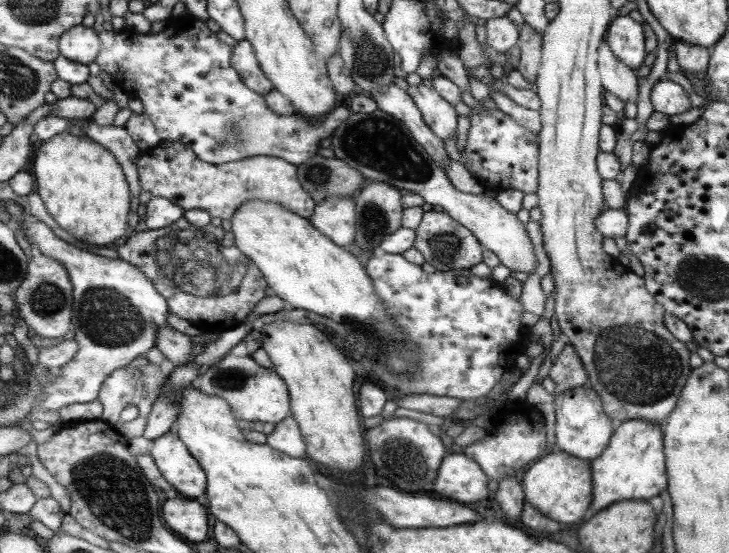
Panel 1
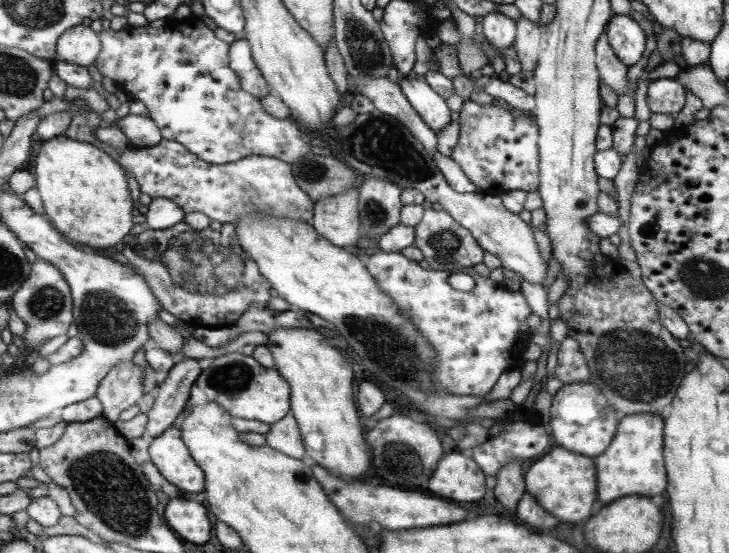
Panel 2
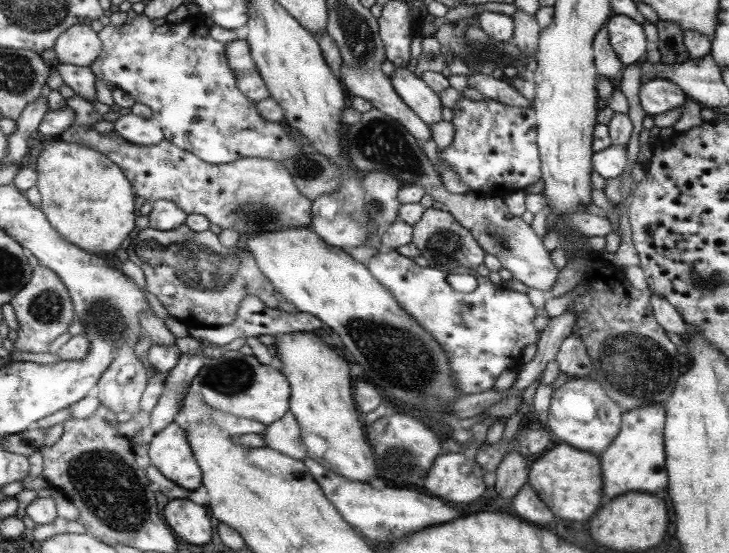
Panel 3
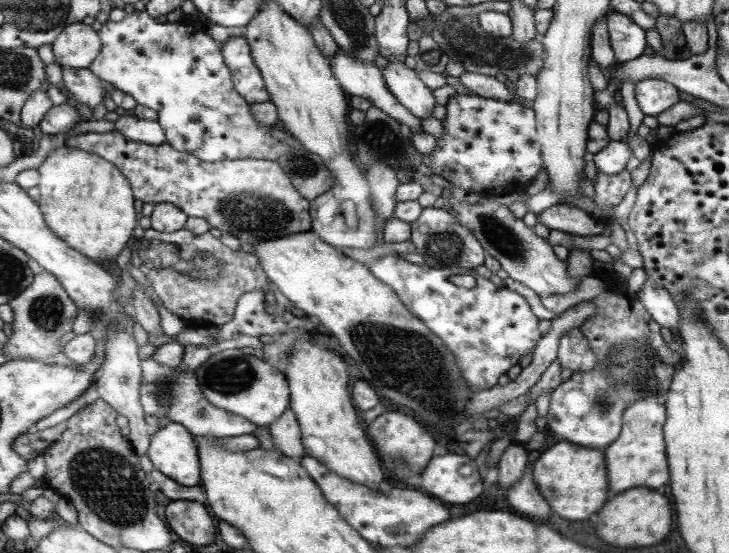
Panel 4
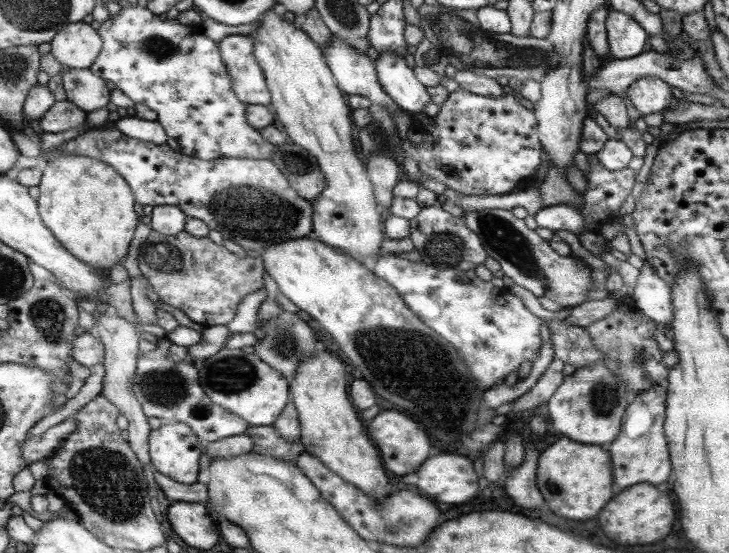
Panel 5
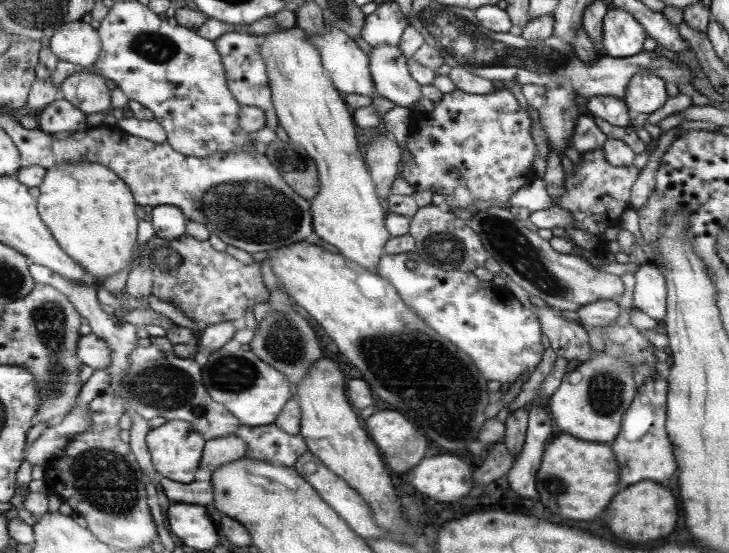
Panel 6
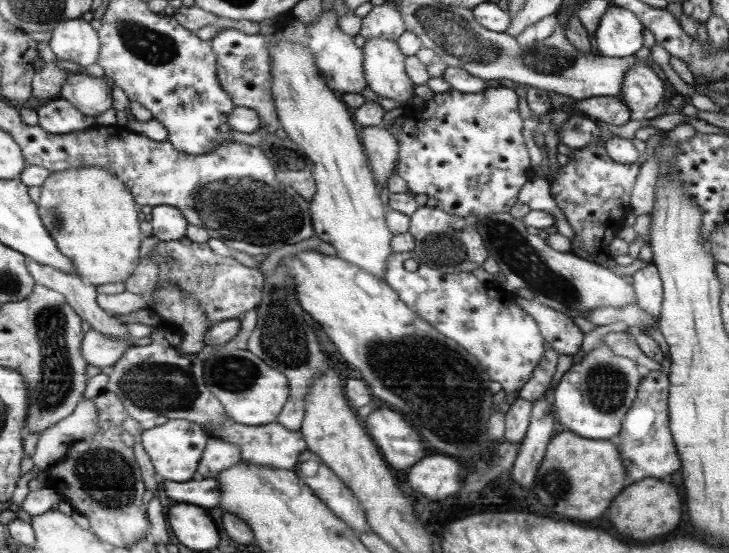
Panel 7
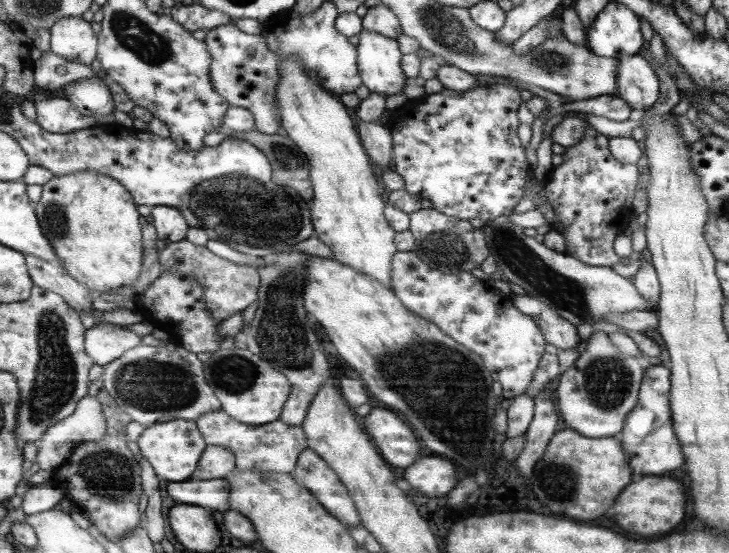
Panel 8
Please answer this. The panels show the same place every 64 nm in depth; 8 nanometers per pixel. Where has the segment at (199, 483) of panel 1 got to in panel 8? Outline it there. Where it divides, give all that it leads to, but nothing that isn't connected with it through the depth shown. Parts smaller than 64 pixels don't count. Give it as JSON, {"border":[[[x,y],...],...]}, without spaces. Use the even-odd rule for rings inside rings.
{"border":[[[179,418],[153,423],[153,426],[143,429],[136,443],[141,456],[147,459],[154,473],[159,479],[167,482],[190,480],[200,462],[201,453],[207,445],[195,421]]]}

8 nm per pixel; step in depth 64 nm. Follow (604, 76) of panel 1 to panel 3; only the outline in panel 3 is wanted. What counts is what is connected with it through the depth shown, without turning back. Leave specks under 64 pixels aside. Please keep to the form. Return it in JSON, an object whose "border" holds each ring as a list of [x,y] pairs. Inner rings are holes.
{"border":[[[605,26],[597,30],[593,38],[592,49],[595,51],[595,65],[597,72],[605,76],[611,84],[619,84],[619,72],[625,67],[617,58],[608,41],[608,32]]]}

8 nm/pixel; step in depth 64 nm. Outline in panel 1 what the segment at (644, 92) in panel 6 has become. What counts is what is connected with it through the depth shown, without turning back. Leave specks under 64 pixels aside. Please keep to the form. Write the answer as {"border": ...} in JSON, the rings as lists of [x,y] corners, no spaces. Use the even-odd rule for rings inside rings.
{"border":[[[660,78],[653,84],[649,94],[652,111],[667,115],[681,114],[691,108],[691,102],[683,88],[666,79]]]}

